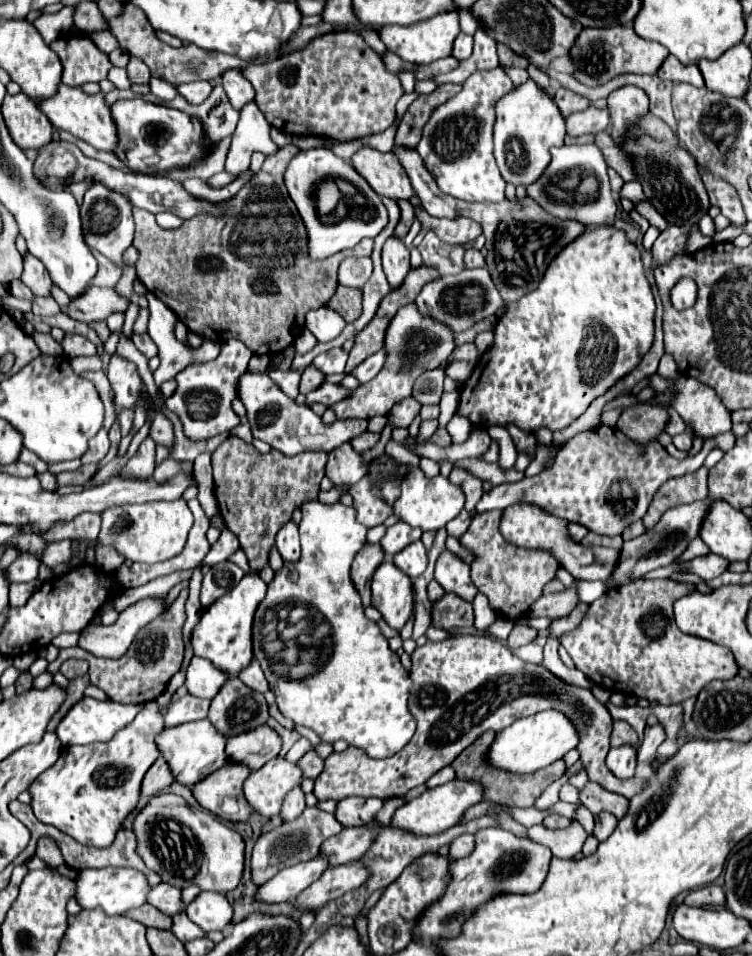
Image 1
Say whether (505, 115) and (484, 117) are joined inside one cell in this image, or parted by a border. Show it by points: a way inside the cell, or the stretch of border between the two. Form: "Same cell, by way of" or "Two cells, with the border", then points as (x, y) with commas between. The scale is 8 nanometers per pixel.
Two cells, with the border (507, 182), (502, 177), (493, 154), (493, 126), (495, 123), (495, 104), (502, 95), (512, 90), (515, 84)

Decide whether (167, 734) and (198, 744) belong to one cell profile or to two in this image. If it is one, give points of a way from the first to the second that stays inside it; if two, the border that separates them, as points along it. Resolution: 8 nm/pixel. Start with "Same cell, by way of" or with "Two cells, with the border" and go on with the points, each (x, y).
Same cell, by way of (183, 738)

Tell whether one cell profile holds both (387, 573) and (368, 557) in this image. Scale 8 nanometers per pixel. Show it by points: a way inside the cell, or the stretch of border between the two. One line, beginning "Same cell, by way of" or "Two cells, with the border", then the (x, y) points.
Two cells, with the border (371, 606), (372, 577), (374, 576), (376, 569), (378, 569), (378, 567), (385, 561), (385, 558), (387, 558)

